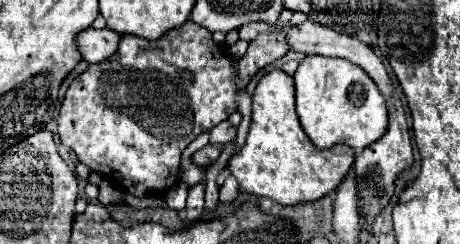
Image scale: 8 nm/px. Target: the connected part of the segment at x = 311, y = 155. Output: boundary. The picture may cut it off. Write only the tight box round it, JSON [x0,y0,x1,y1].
[228,70,354,206]

